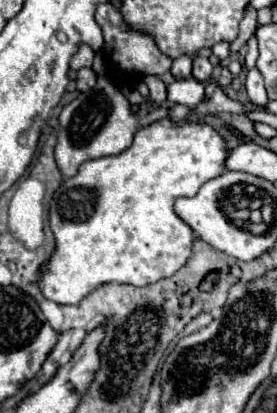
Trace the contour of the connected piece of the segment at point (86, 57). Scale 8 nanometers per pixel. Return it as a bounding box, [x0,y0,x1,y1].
[70,44,94,70]

